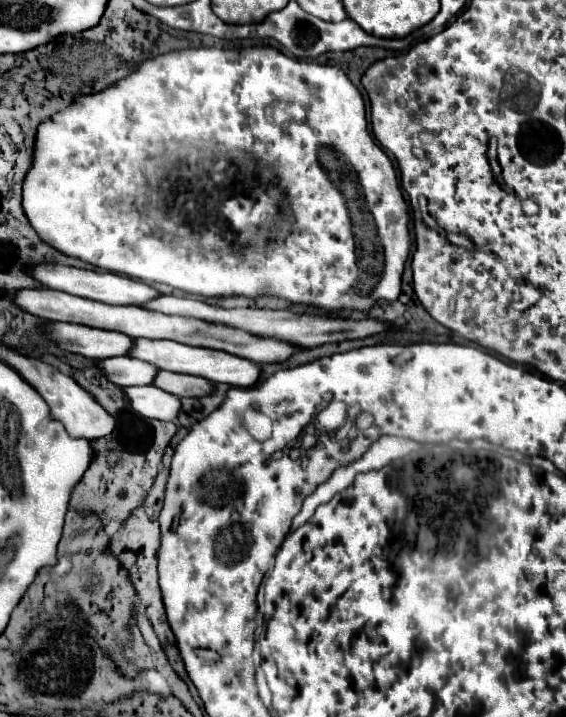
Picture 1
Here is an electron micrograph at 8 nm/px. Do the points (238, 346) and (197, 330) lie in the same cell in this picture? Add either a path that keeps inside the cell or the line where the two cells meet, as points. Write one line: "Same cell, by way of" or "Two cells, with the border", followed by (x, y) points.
Same cell, by way of (216, 343)

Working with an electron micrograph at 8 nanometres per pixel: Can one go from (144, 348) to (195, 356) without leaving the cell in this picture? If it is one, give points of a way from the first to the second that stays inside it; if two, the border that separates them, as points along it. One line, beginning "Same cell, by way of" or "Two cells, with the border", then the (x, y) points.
Same cell, by way of (169, 356)

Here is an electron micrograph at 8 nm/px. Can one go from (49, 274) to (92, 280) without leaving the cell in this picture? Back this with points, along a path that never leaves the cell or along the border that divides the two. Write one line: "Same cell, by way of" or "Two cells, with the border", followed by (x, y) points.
Same cell, by way of (71, 278)

